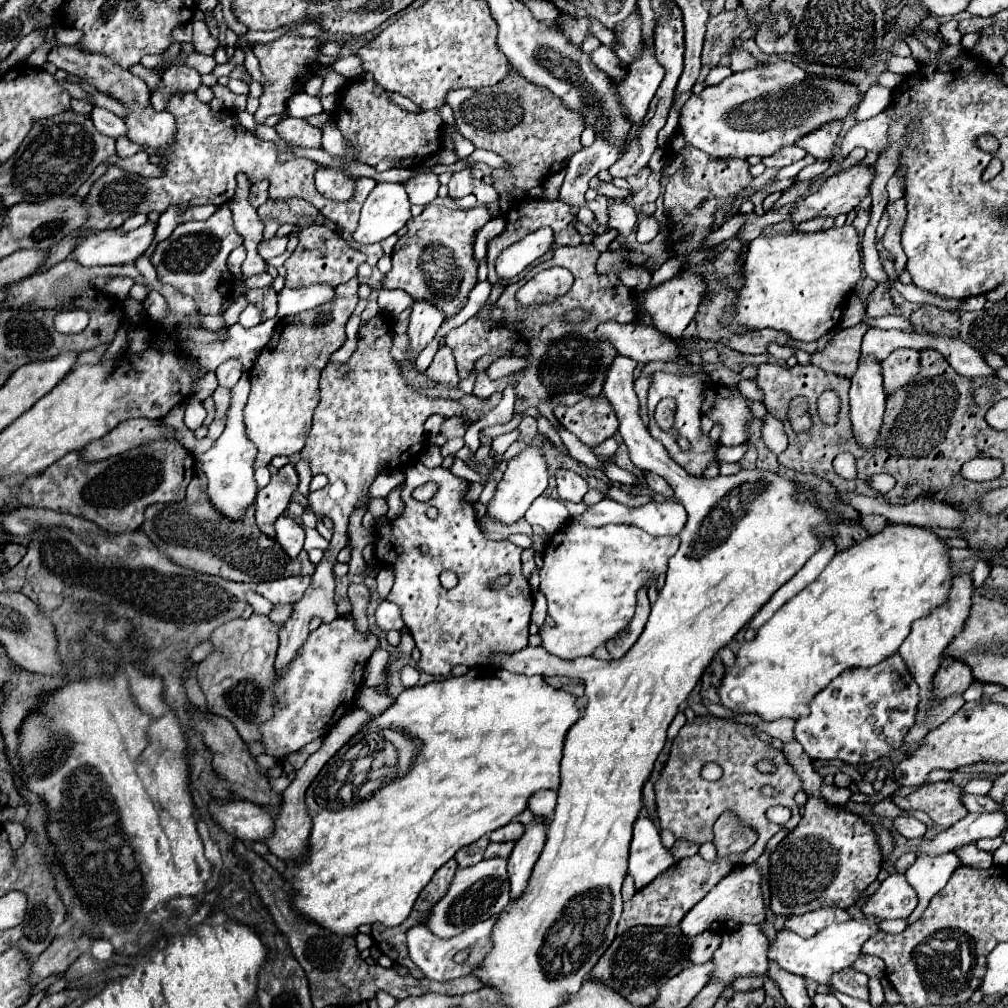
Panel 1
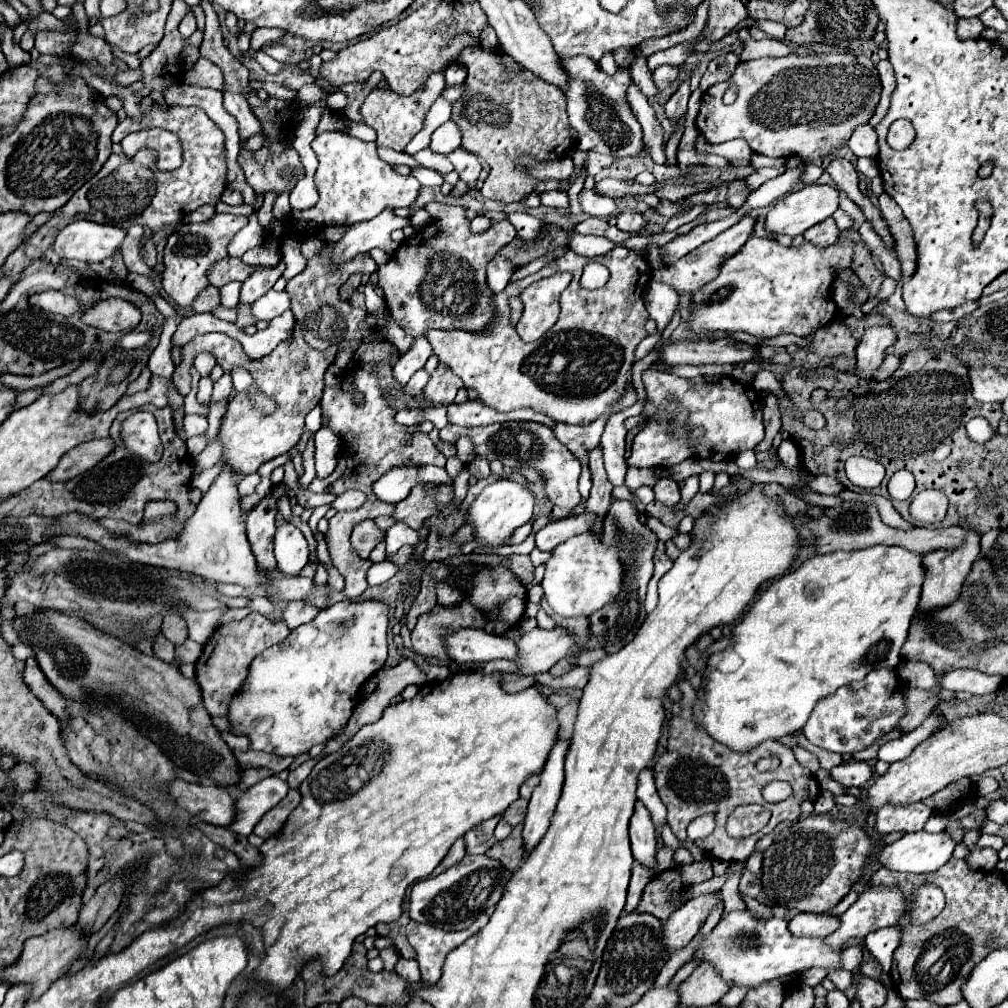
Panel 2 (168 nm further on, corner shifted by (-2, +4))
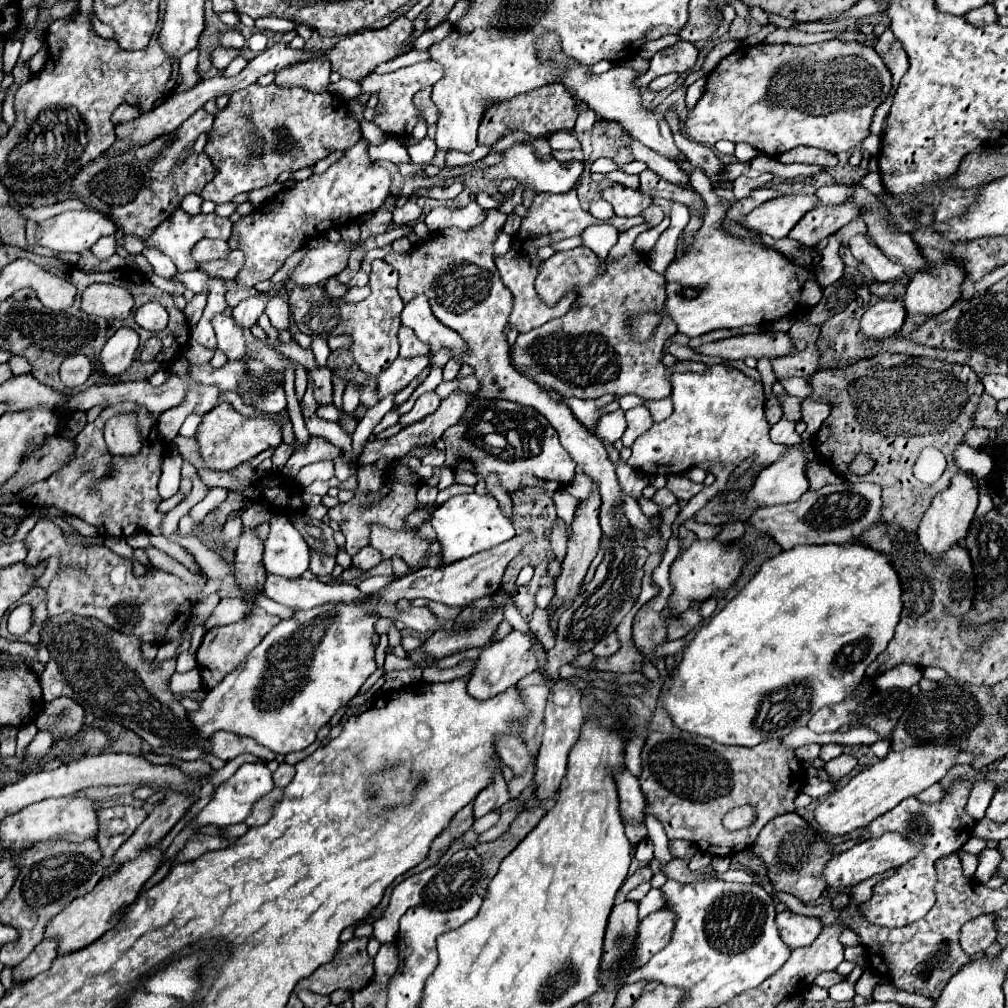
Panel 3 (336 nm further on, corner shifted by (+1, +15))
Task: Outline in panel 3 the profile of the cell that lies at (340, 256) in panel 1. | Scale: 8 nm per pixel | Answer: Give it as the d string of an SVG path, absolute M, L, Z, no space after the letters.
M373 260L373 268L369 274L371 294L357 304L345 304L339 298L329 298L325 296L325 290L321 286L309 286L309 288L289 286L287 292L289 292L289 304L293 310L295 324L303 334L309 334L311 338L349 334L353 338L349 352L353 354L357 366L365 374L379 376L399 356L397 330L401 326L399 314L403 308L403 300L397 294L397 278L399 276L393 266L389 266L385 260Z

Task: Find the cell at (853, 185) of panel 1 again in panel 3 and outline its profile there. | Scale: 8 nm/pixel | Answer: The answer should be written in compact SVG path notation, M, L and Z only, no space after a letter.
M799 190L761 204L757 210L747 214L741 220L741 224L747 230L753 230L755 234L785 238L789 230L799 222L799 218L805 216L811 208L815 208L815 204L817 204L815 194L805 194Z

